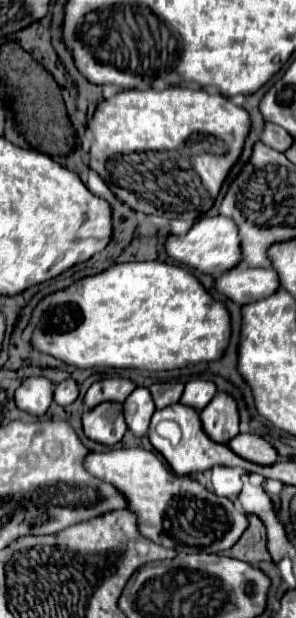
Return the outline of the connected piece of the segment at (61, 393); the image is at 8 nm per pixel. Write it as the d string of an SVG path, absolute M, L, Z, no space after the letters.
M72 377L64 379L62 383L56 385L56 391L54 391L54 401L58 405L70 405L78 399L78 385Z

